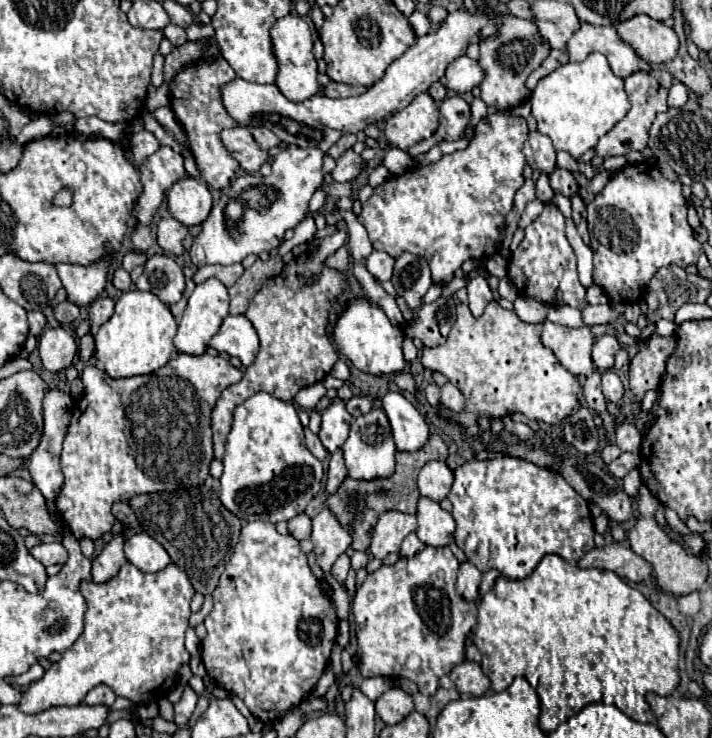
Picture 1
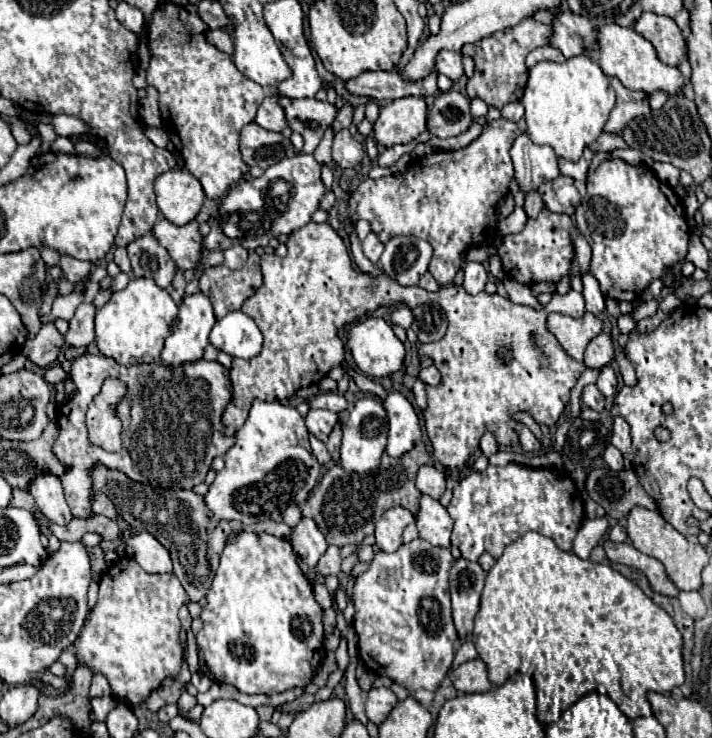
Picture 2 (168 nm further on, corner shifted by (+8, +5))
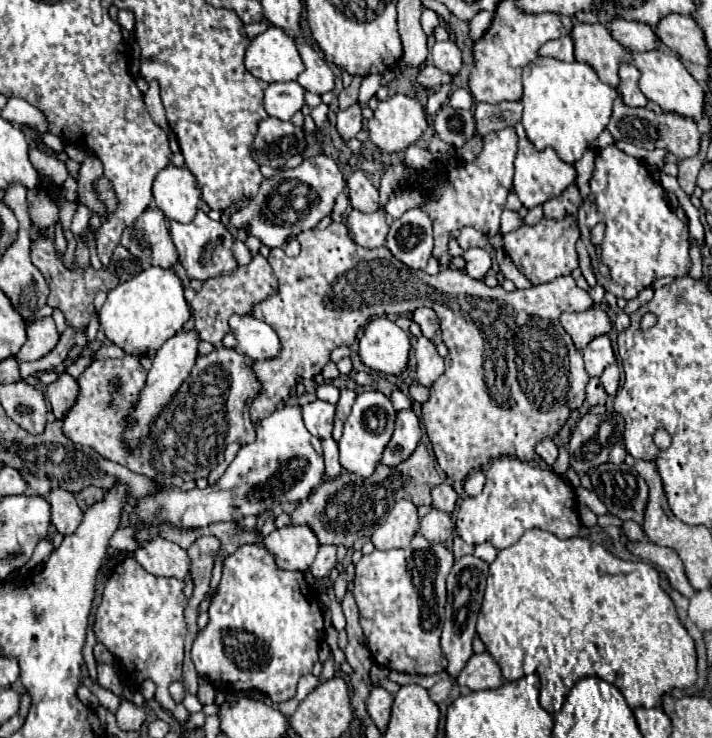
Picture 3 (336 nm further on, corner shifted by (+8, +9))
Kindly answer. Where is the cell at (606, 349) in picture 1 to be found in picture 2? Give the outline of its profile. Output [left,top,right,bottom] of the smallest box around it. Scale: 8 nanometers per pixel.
[584,333,614,367]

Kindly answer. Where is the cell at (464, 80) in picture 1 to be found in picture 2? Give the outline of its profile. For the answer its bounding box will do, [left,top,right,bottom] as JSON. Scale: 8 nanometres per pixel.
[436,51,464,81]

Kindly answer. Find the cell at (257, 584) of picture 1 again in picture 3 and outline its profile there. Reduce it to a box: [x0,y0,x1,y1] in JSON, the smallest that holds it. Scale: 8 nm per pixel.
[192,545,324,703]

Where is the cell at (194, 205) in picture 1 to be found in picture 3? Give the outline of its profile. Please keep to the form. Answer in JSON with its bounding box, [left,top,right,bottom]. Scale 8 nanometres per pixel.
[152,167,200,223]

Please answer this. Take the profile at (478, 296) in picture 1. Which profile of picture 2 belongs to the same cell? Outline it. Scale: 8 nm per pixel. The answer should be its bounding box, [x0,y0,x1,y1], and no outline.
[464,263,488,295]

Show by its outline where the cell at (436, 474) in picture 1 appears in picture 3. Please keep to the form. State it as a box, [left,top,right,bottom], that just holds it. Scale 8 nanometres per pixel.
[432,483,458,513]

